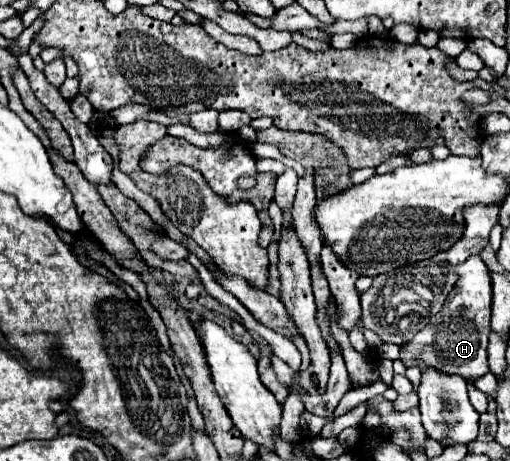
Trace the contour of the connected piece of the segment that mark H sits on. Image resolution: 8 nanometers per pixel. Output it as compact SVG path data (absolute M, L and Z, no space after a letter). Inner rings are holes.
M480 256L468 258L458 266L456 288L448 294L442 310L420 330L408 344L400 348L400 362L420 370L434 368L442 374L458 374L464 380L478 380L488 372L486 346L490 336L492 312L492 278Z

